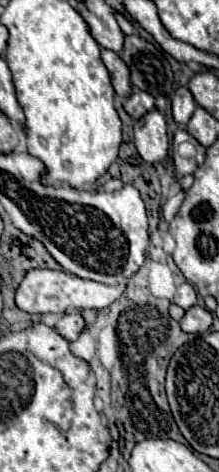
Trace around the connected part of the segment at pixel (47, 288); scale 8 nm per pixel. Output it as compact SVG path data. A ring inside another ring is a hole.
M30 270L22 284L16 290L16 306L30 314L64 314L68 310L82 310L82 308L96 308L102 310L110 306L114 300L120 298L124 292L124 286L108 286L94 280L82 280L70 272L58 272L58 270Z

